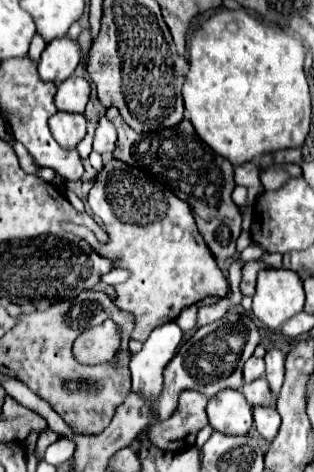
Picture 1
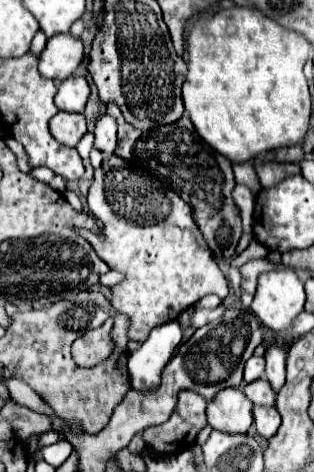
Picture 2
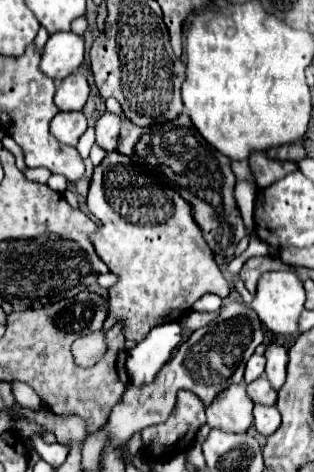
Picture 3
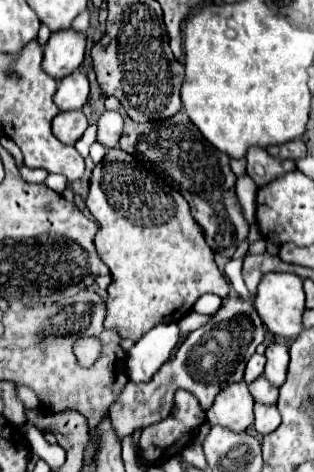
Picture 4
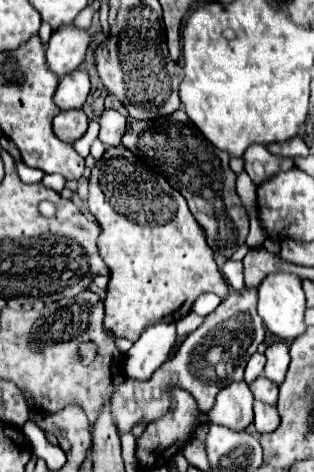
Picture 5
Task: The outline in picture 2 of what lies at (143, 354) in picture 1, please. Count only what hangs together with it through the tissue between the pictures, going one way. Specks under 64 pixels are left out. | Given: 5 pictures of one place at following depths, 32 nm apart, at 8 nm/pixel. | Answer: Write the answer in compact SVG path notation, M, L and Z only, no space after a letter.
M178 322L156 326L142 346L130 352L130 380L134 388L152 388L160 382L160 372L182 340Z

